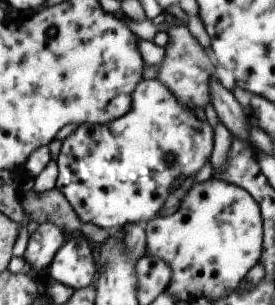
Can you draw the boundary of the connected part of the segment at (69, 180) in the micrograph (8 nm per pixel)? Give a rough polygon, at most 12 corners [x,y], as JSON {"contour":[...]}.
{"contour":[[159,79],[78,124],[54,187],[109,232],[155,218],[213,132]]}

